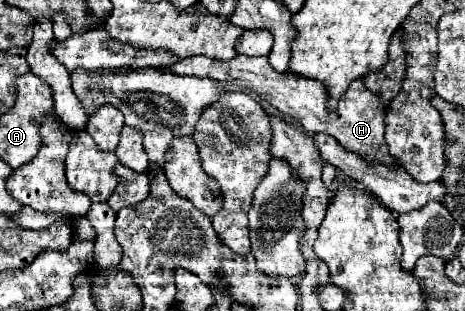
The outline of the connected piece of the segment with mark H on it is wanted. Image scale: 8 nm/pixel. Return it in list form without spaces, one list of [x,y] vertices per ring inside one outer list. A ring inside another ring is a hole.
[[[196,55],[196,57],[184,59],[184,63],[176,63],[176,67],[168,67],[168,71],[180,73],[180,75],[208,77],[208,79],[214,79],[214,81],[220,81],[220,83],[250,89],[252,93],[266,99],[280,113],[290,115],[296,121],[300,121],[308,135],[326,133],[326,135],[334,137],[336,141],[340,141],[350,151],[354,151],[356,155],[360,155],[364,161],[378,161],[378,163],[386,163],[386,165],[396,165],[396,159],[392,159],[392,155],[388,155],[388,147],[384,143],[384,115],[386,115],[386,109],[382,107],[380,99],[376,99],[376,95],[372,95],[364,87],[362,79],[352,81],[348,91],[342,95],[342,99],[338,103],[338,109],[334,113],[328,113],[328,109],[324,105],[326,99],[328,99],[328,95],[324,91],[324,85],[320,85],[312,79],[304,79],[304,77],[300,77],[296,73],[290,73],[290,71],[280,73],[280,71],[270,67],[268,57],[238,55],[232,61],[216,61],[216,59],[208,59],[204,55],[202,57]]]

